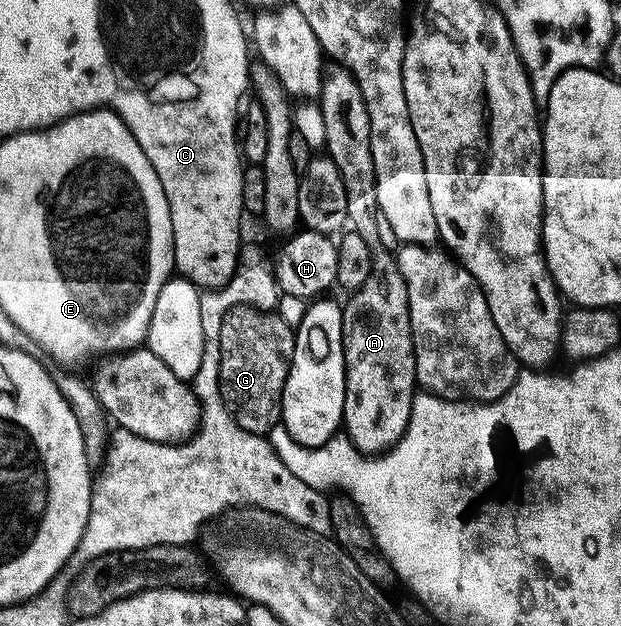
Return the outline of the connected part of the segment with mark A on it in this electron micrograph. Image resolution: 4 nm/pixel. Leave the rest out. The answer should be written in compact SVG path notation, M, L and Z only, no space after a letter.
M370 244L371 251L371 275L367 279L367 283L363 283L363 287L359 287L348 298L349 302L344 302L341 310L341 318L343 319L343 339L345 345L345 402L343 403L343 429L347 434L353 446L357 448L357 452L362 455L381 455L393 448L397 444L398 439L405 433L405 428L409 422L411 415L411 407L413 406L413 398L415 396L415 386L417 385L417 372L415 371L415 355L413 354L413 336L411 335L411 319L409 318L409 304L407 303L407 285L403 283L403 275L397 266L396 252L391 251L385 245Z

